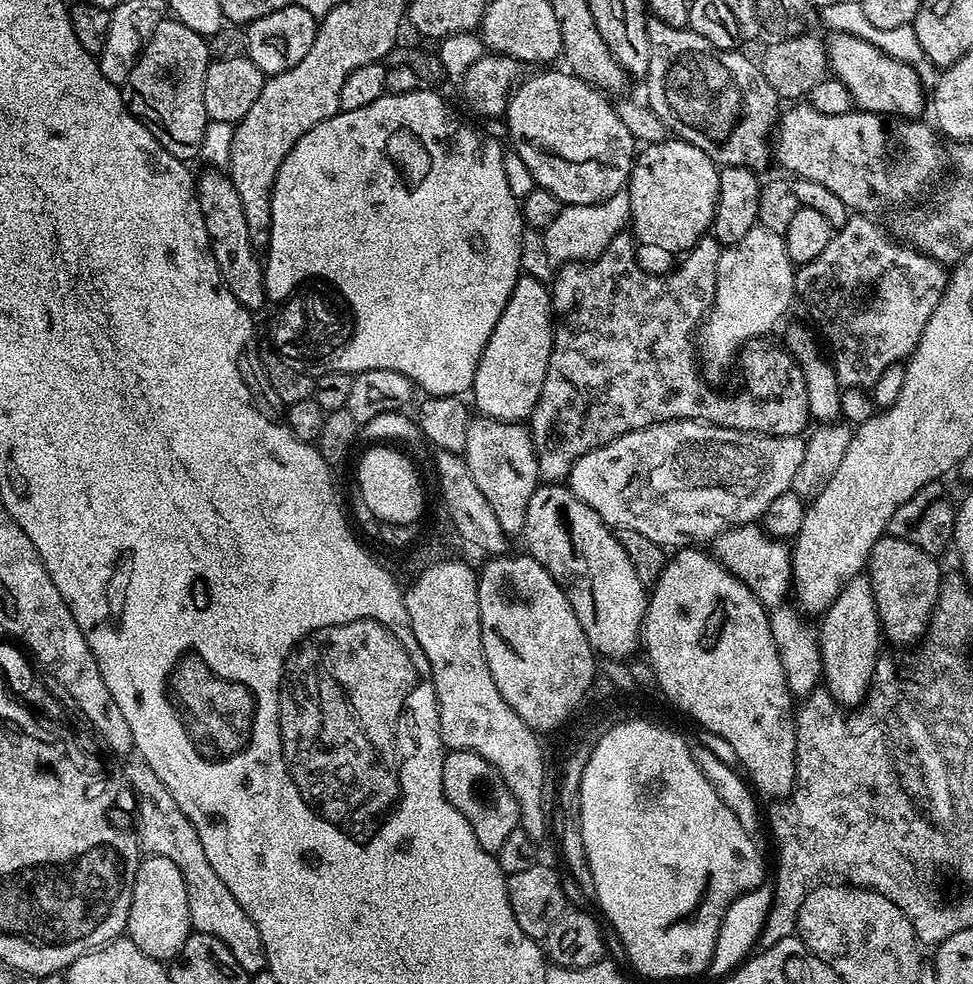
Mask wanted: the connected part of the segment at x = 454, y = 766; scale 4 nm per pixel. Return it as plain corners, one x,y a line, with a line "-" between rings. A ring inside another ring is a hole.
449,751
442,762
442,786
446,798
470,822
470,830
474,830
474,838
488,852
495,854
506,842
507,836
520,827
520,807
506,782
498,774
486,758
473,752

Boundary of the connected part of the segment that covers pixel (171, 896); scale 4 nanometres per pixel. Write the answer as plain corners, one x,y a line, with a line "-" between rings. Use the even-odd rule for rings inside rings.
145,855
138,866
132,887
127,939
132,940
142,954
150,954
150,958
161,962
171,962
193,931
182,870
178,870
170,858

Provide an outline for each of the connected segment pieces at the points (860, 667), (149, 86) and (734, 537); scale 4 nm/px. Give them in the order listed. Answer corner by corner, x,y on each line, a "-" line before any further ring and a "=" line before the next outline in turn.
867,575
855,576
838,594
838,598
828,607
827,612
823,613
821,620
824,621
820,624
818,653
826,691
841,706
859,706
864,703
868,689
872,687
872,676
876,673
876,661
882,656
880,652
882,629
874,602
874,590
=
184,24
180,32
182,36
168,38
158,28
144,41
144,49
128,75
126,103
129,112
148,127
162,147
188,162
191,156
199,157
202,138
210,123
204,97
210,55
205,37
=
759,523
741,524
719,533
714,555
721,566
735,574
765,608
781,607
789,599
792,588
792,553
785,541
775,539

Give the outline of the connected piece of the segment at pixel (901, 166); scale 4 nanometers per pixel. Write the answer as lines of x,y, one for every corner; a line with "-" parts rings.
807,102
797,103
795,106
783,113
779,117
778,127
774,132
774,160
780,163
788,172
793,172
793,177
802,180
813,180
814,182
822,182
822,186
826,186
826,190
830,190
834,194
838,194
838,198
842,198
842,202
849,210
856,214
876,214
872,212
880,212
884,207
896,208
899,204
908,204
911,200
916,200
940,175
944,172
944,164
946,168
946,148
940,145
941,137
938,135
937,129
931,123
923,124
920,118
885,118
879,116
877,112
862,112
853,110
846,114
818,114
818,110
814,110
812,105

